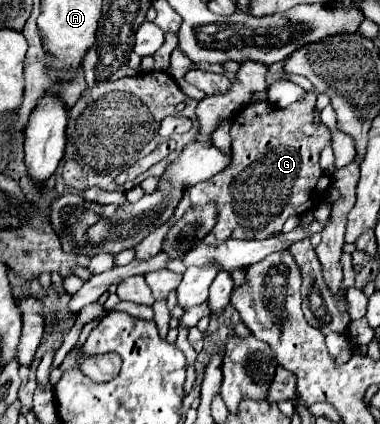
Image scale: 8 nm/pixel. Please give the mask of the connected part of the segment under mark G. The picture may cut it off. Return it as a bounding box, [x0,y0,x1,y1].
[190,93,332,245]

